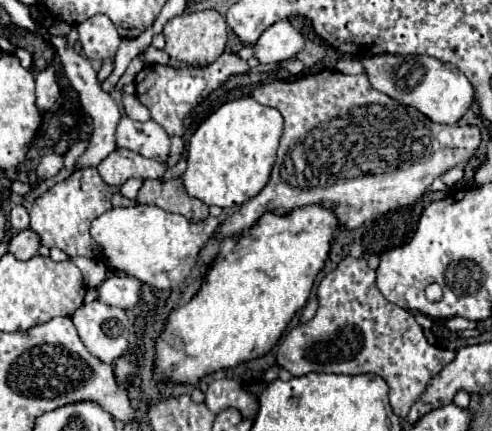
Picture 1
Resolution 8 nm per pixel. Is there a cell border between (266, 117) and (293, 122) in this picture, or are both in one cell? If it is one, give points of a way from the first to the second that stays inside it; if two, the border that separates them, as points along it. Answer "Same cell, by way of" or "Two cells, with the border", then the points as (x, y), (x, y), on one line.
Two cells, with the border (255, 196), (262, 191), (270, 180), (283, 133), (283, 117), (280, 111), (273, 107), (260, 105), (252, 96)

